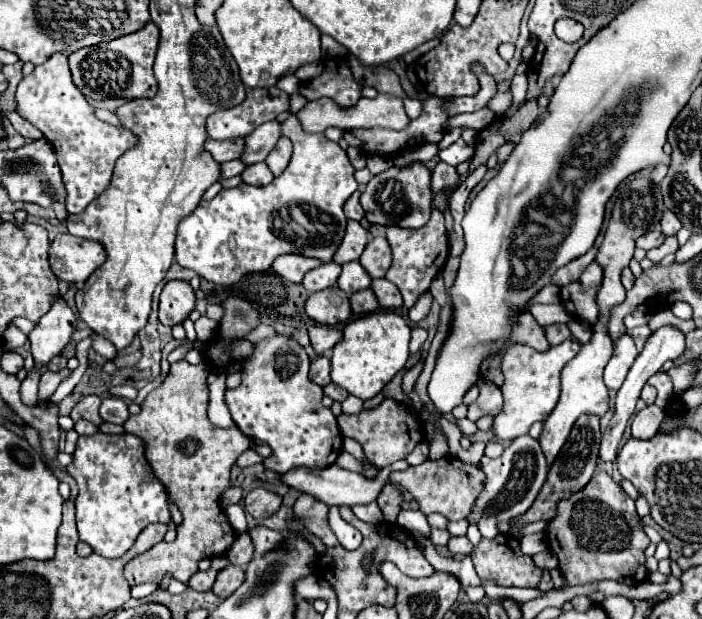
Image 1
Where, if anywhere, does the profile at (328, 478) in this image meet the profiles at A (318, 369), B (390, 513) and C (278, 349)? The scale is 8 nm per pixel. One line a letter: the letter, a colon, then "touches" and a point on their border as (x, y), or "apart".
A: apart
B: touches (380, 492)
C: touches (308, 467)

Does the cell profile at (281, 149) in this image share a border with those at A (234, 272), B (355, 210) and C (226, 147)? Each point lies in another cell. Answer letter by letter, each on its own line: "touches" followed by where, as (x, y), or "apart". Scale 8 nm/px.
A: touches (291, 153)
B: apart
C: apart

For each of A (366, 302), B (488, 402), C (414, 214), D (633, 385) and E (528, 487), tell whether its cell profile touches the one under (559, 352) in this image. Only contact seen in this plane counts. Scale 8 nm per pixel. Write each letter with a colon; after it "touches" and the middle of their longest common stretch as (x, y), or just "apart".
A: apart
B: touches (503, 401)
C: apart
D: apart
E: touches (519, 436)

